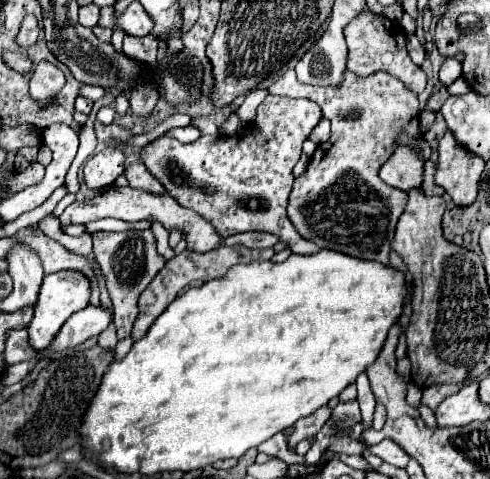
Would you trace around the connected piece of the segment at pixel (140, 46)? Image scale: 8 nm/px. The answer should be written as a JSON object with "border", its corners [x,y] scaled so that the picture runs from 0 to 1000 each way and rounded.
{"border":[[[263,71],[251,84],[251,109],[263,121],[276,121],[284,129],[296,129],[304,138],[316,134],[320,125],[320,79],[312,79],[312,71],[288,75],[288,79],[263,79]]]}

